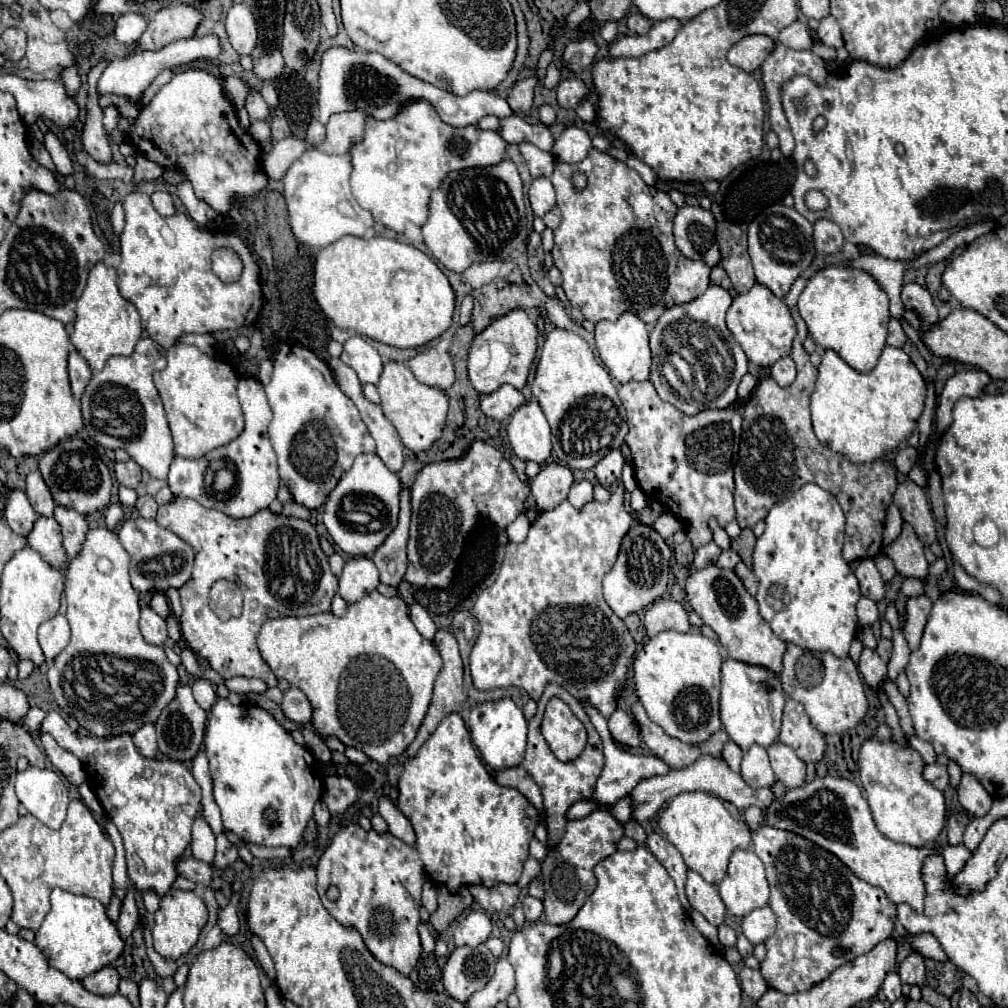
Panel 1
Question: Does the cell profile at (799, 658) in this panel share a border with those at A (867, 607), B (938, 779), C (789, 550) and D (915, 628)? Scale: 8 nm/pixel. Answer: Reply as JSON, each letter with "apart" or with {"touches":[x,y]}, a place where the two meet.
{"A":"apart","B":"apart","C":{"touches":[817,651]},"D":"apart"}

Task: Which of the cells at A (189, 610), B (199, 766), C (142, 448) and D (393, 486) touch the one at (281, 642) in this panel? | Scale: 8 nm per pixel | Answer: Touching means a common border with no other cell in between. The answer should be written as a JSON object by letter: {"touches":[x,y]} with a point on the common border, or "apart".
{"A":{"touches":[279,617]},"B":"apart","C":"apart","D":"apart"}

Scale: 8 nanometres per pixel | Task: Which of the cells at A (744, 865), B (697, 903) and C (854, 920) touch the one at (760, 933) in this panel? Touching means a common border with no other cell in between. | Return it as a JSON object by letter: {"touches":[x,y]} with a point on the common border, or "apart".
{"A":{"touches":[752,911]},"B":"apart","C":{"touches":[775,920]}}

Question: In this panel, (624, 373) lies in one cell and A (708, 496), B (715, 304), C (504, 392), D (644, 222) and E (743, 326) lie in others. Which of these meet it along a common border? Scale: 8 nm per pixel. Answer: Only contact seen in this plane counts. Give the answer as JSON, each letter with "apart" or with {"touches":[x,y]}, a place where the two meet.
{"A":{"touches":[633,379]},"B":{"touches":[650,353]},"C":"apart","D":{"touches":[623,313]},"E":"apart"}

